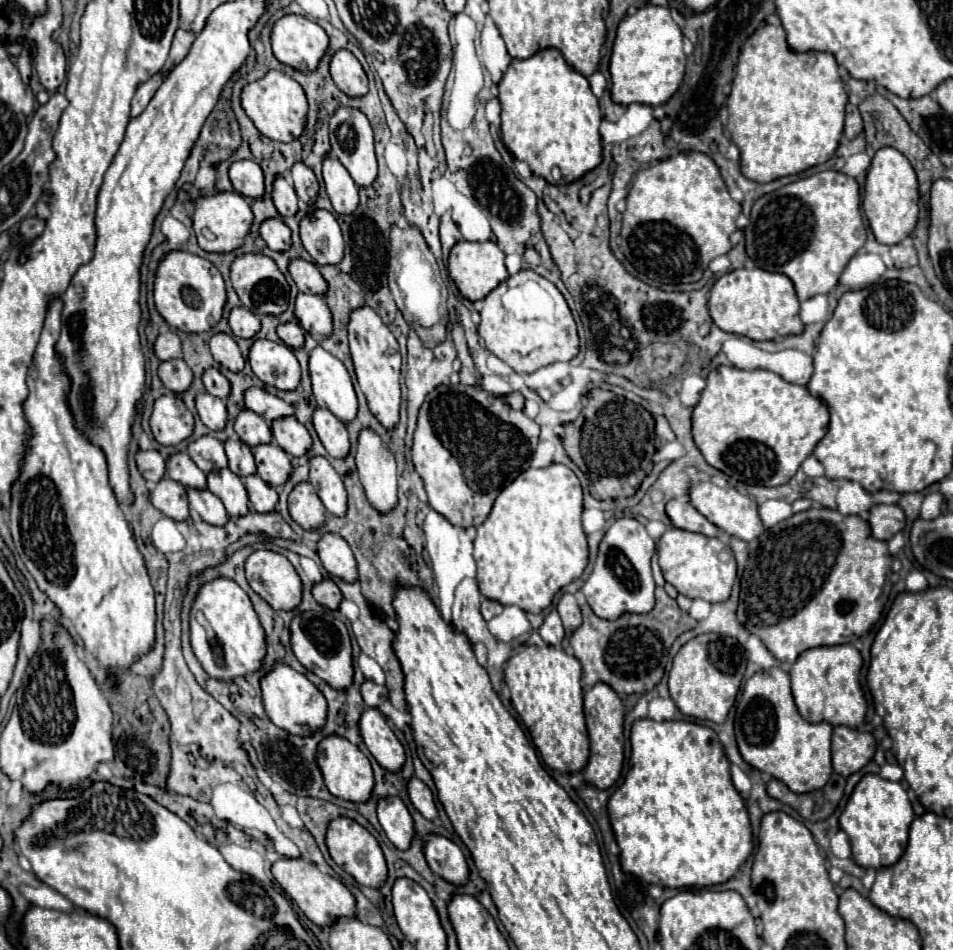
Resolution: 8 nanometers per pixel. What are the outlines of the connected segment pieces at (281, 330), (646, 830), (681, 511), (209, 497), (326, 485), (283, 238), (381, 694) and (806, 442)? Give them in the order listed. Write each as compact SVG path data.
M285 323L285 325L279 325L277 327L277 335L279 339L289 345L291 349L301 349L305 345L305 331L297 325L297 323Z
M637 719L631 727L631 769L623 781L623 785L611 795L609 799L609 817L611 817L611 825L617 837L617 843L621 847L621 867L625 873L633 873L639 879L643 879L645 883L653 883L653 885L661 885L661 887L711 887L711 885L719 885L729 881L737 869L745 863L745 859L751 855L753 851L753 839L751 839L751 823L749 823L749 813L747 807L743 803L743 797L739 795L739 791L735 789L733 781L731 781L731 771L729 771L729 759L719 743L717 733L705 725L693 723L693 721L653 721L653 719Z
M671 499L665 507L671 523L679 529L685 531L695 531L695 533L703 533L707 537L721 537L721 529L717 525L713 525L711 521L707 521L693 505L689 503L681 503L677 499Z
M187 489L187 495L189 495L189 505L191 509L209 525L215 525L215 527L223 527L227 521L229 521L229 515L221 503L219 497L215 497L211 491L203 489L203 491L197 491L197 489Z
M313 457L311 459L309 483L315 487L319 499L323 501L325 509L331 515L335 515L335 517L345 515L347 491L343 487L343 479L339 477L339 473L331 467L331 463L325 457Z
M267 219L261 225L261 237L273 251L287 251L291 247L291 229L281 219Z
M365 681L365 683L361 685L361 695L363 695L363 699L365 699L365 705L367 705L367 707L373 707L373 709L377 709L383 701L389 699L387 687L381 687L381 685L373 683L373 681Z
M717 367L707 377L707 387L701 393L697 407L693 409L693 439L703 453L705 461L723 471L725 475L743 481L747 485L777 487L787 483L807 459L819 439L825 437L829 427L827 407L813 397L805 387L783 381L779 375L767 369L743 371L737 367Z

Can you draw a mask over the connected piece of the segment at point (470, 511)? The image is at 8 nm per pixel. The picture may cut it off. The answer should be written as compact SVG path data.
M461 383L449 387L441 385L433 389L421 405L411 455L415 471L425 481L429 505L439 515L445 515L449 523L457 523L457 527L479 527L491 513L497 495L519 473L529 469L531 455L537 447L537 439L539 425L533 419L529 419L523 411L511 411L511 407L501 397L495 397L481 387L469 387Z

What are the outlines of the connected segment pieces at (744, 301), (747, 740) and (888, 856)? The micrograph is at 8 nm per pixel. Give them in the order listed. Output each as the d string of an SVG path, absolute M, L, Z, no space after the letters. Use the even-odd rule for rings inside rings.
M747 261L743 267L725 273L709 291L709 313L713 323L727 331L745 335L753 341L769 341L783 335L803 333L805 325L799 317L799 299L787 275L769 273Z
M781 667L755 673L743 689L735 713L735 737L747 765L783 781L795 793L821 789L831 773L831 731L825 721L805 721L793 701L789 675Z
M867 773L853 789L845 811L839 817L841 829L849 835L853 847L853 859L861 867L889 867L905 851L909 839L909 823L915 819L907 791L901 783L881 779L875 773Z

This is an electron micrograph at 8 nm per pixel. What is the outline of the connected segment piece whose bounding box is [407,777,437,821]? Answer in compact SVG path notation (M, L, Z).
M413 777L413 779L409 781L409 789L407 789L407 791L409 791L411 803L417 807L417 811L419 811L425 819L433 821L433 819L437 817L437 807L435 807L435 801L433 801L431 789L429 789L421 779Z

